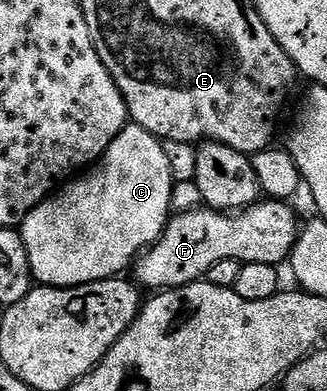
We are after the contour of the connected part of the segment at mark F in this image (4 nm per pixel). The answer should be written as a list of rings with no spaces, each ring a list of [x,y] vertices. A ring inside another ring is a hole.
[[[260,201],[234,213],[212,211],[199,205],[196,211],[183,211],[168,218],[163,235],[135,260],[133,279],[140,288],[152,287],[150,290],[158,293],[200,282],[217,261],[235,259],[241,265],[279,265],[295,248],[300,230],[301,223],[295,220],[294,209],[283,201]]]

